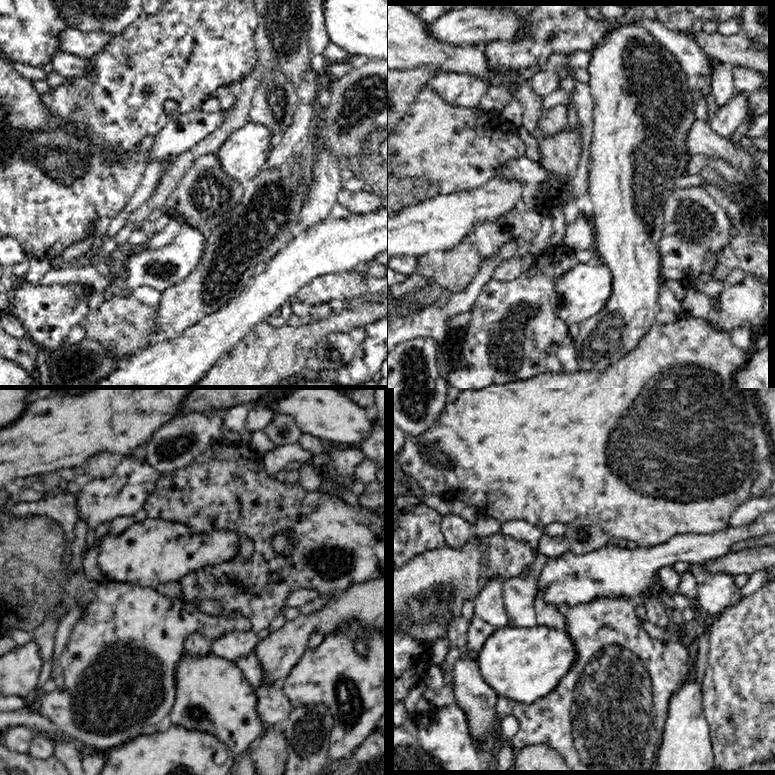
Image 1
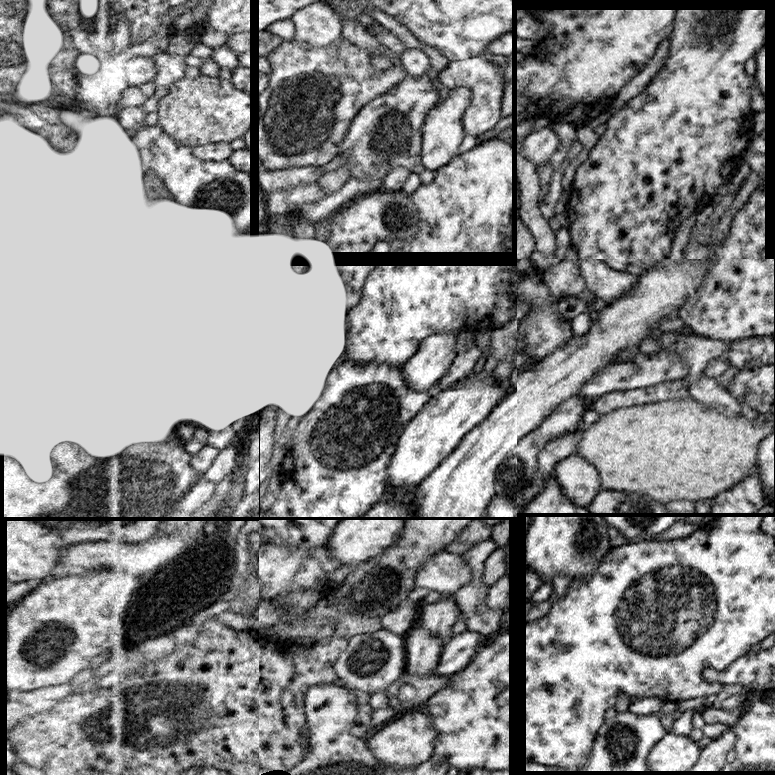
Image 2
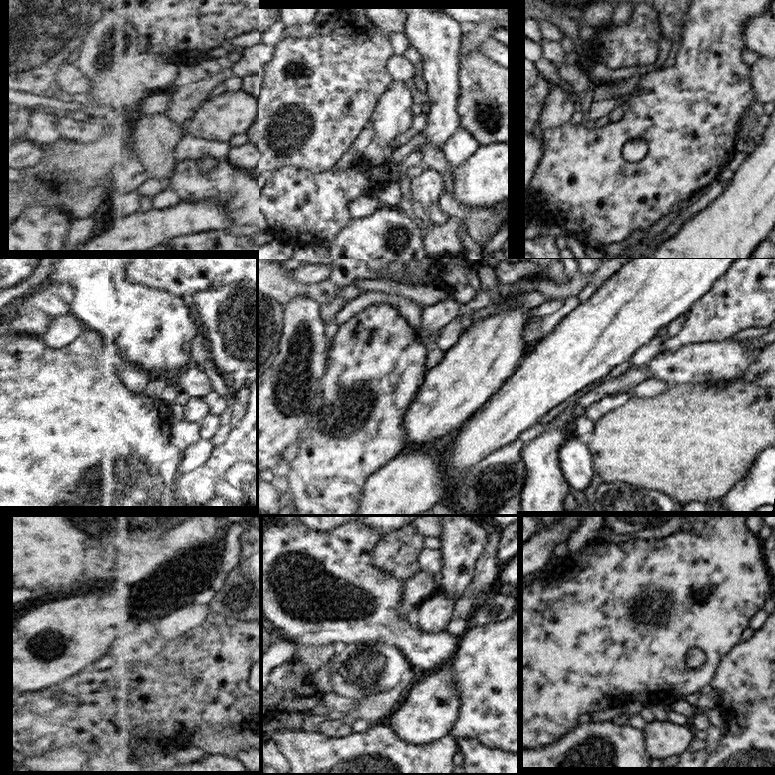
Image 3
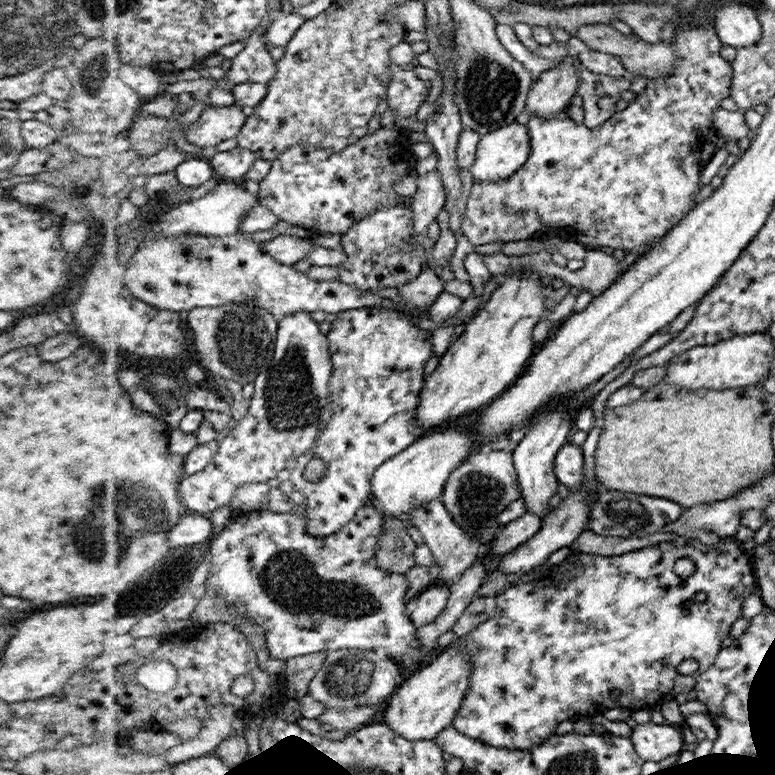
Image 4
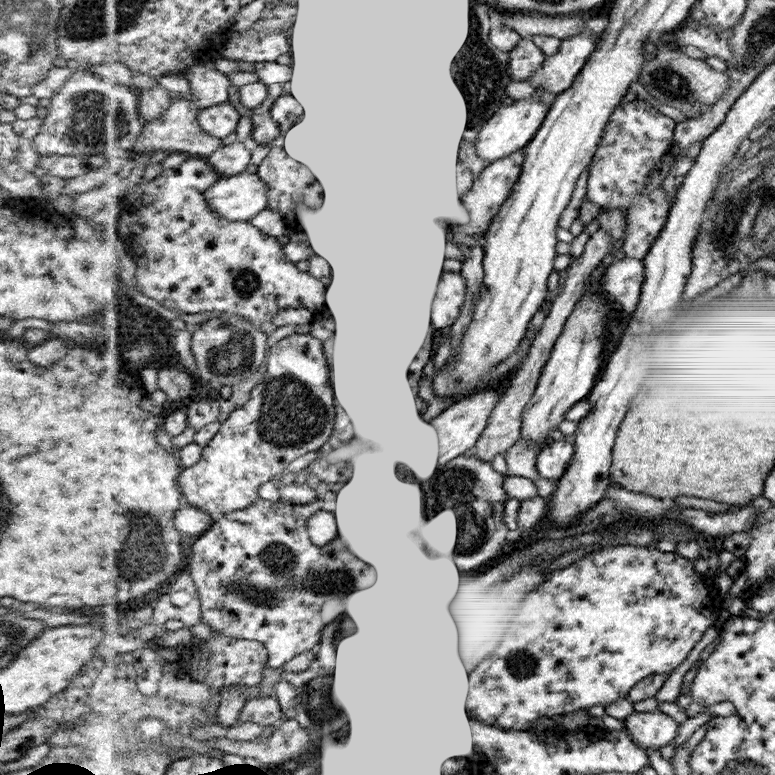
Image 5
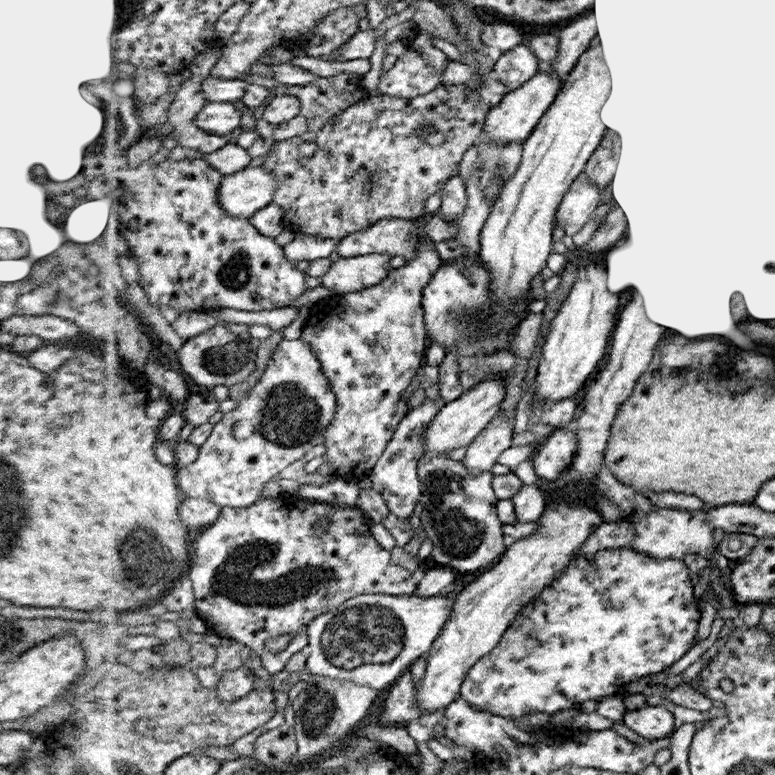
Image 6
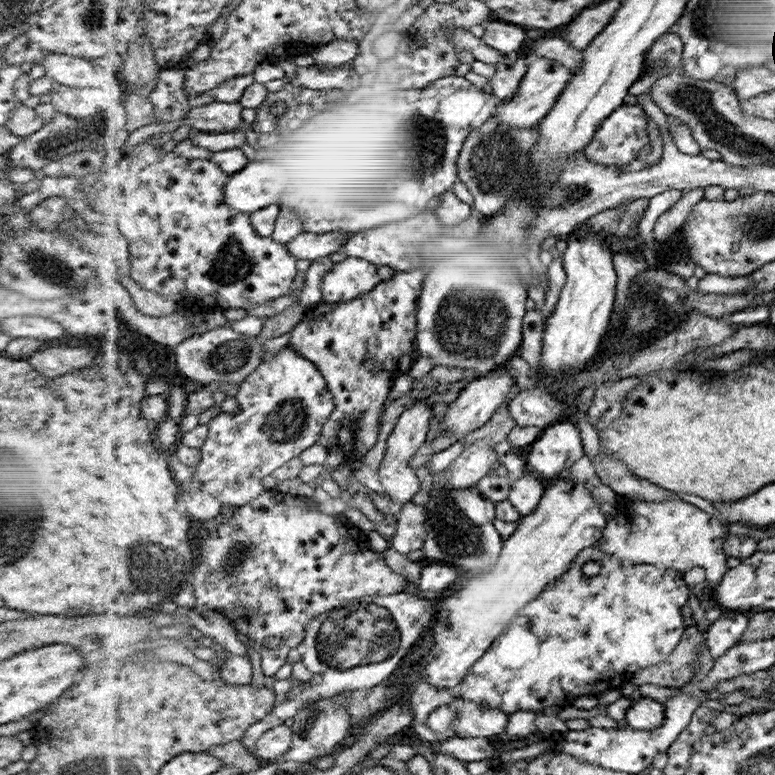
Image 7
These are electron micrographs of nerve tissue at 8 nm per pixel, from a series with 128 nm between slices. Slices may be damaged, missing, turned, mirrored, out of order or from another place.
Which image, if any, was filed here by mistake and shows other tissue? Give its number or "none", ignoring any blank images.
1

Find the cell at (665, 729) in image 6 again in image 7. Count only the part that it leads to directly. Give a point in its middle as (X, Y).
(643, 714)

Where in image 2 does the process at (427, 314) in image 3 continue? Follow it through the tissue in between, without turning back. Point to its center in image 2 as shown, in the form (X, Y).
(436, 353)

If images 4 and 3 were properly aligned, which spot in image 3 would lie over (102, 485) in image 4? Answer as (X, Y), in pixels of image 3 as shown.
(99, 474)

